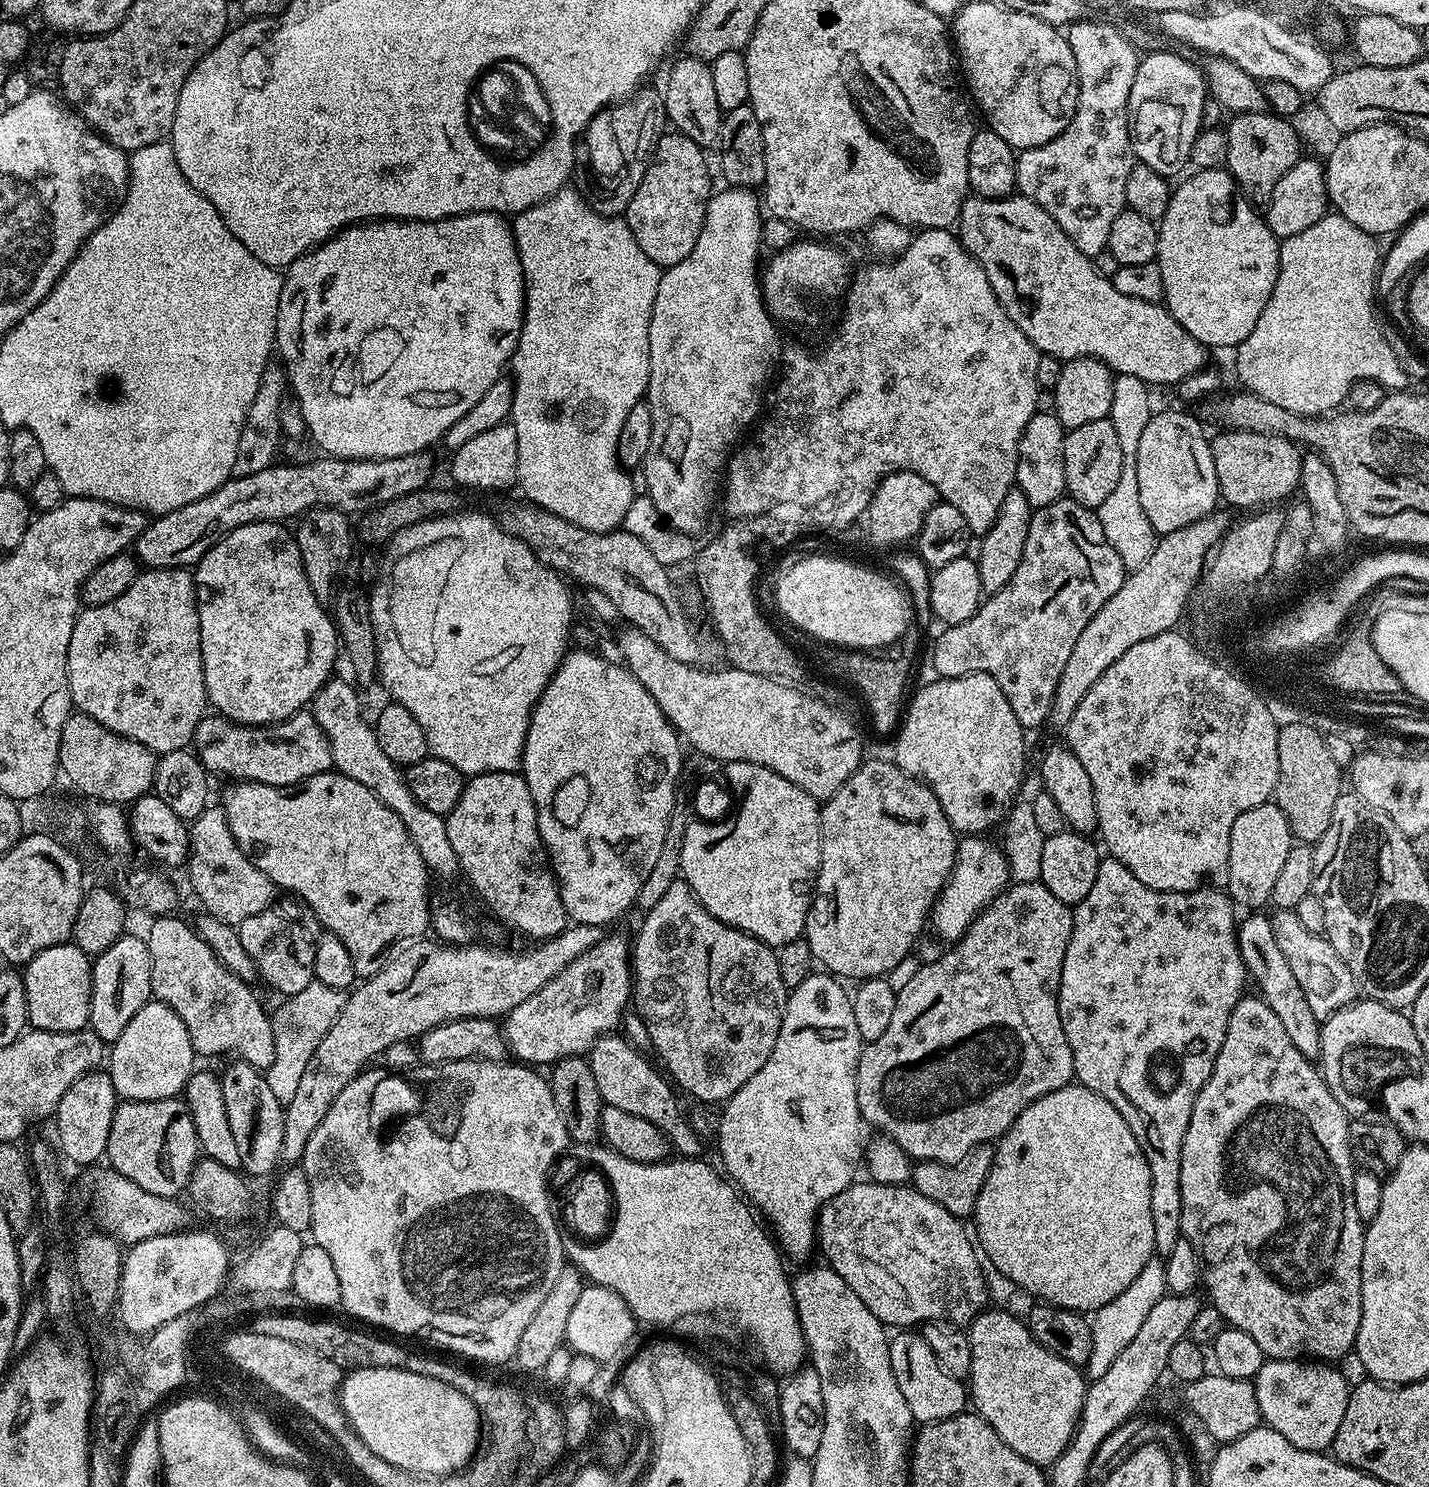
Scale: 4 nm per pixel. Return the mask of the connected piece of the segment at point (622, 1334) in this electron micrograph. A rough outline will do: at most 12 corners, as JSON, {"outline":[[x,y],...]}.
{"outline":[[585,1286],[564,1338],[577,1356],[623,1353],[638,1321],[613,1288]]}

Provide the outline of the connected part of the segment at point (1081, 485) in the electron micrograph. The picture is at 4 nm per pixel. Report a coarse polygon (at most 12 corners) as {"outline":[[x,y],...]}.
{"outline":[[1111,419],[1065,435],[1067,495],[1098,510],[1122,474]]}

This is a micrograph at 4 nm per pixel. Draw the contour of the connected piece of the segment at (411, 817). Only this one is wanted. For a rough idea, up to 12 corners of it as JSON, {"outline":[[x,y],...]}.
{"outline":[[327,680],[310,705],[332,768],[402,818],[429,873],[458,876],[445,817],[382,754],[356,688]]}

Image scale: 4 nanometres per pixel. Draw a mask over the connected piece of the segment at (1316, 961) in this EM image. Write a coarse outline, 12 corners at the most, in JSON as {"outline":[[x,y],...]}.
{"outline":[[1295,911],[1270,919],[1321,1022],[1357,999],[1352,971]]}

